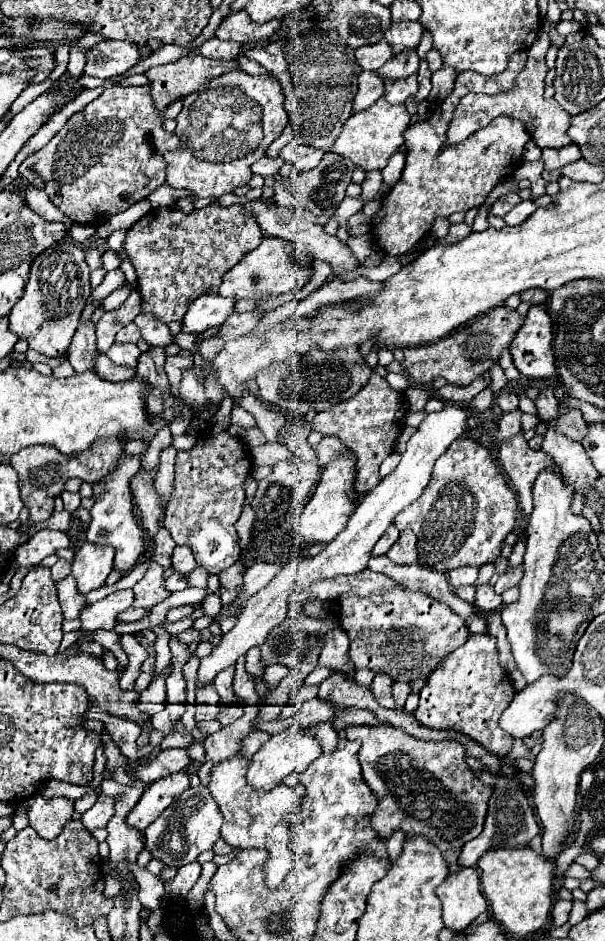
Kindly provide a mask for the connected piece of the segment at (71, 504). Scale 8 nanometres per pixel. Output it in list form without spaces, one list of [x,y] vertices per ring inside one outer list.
[[[64,491],[62,493],[62,501],[64,501],[64,509],[68,511],[68,513],[72,513],[74,509],[78,509],[80,507],[80,495],[78,493],[68,493],[68,491]]]

